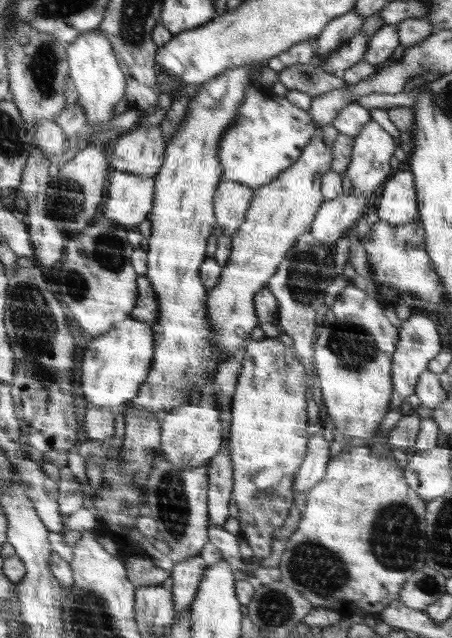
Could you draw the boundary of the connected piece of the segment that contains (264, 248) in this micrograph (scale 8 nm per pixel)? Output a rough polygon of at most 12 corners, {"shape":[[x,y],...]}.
{"shape":[[319,127],[276,180],[253,189],[220,282],[208,289],[215,348],[256,328],[254,294],[325,202],[338,131]]}

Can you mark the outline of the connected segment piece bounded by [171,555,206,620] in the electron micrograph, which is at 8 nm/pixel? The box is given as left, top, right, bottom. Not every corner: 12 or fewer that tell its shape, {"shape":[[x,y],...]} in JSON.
{"shape":[[201,556],[176,561],[171,572],[176,619],[191,606],[206,565]]}

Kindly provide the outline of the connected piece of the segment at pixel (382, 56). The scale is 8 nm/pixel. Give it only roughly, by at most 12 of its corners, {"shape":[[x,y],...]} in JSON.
{"shape":[[398,26],[369,38],[362,62],[382,65],[399,44]]}

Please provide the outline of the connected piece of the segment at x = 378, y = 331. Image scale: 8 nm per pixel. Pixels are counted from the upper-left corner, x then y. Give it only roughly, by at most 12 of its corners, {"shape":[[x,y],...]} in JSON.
{"shape":[[352,282],[316,340],[319,401],[348,438],[390,404],[399,329]]}

